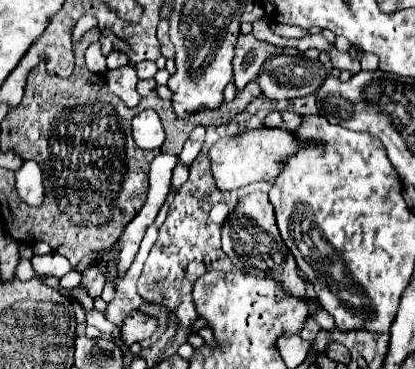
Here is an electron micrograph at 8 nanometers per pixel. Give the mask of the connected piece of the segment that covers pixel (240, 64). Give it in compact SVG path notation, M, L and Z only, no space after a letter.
M240 34L236 40L234 58L232 58L236 88L242 90L250 80L254 80L262 64L266 62L266 58L276 56L278 52L282 52L282 48L260 42L252 34Z

